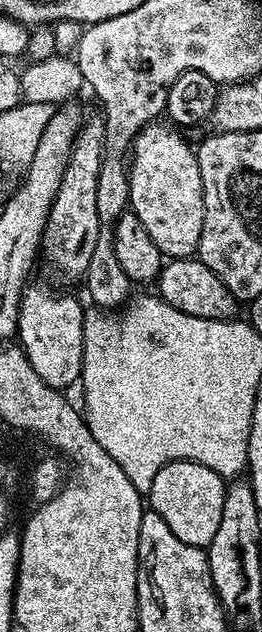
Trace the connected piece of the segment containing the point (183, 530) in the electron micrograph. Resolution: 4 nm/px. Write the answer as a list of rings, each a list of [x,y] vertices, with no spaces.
[[[178,460],[169,462],[161,466],[161,470],[157,470],[153,486],[145,496],[149,501],[150,511],[165,518],[165,526],[169,526],[169,530],[173,530],[173,534],[177,534],[181,542],[189,542],[189,546],[206,550],[213,542],[213,534],[217,534],[217,525],[221,522],[221,510],[225,507],[226,493],[227,484],[224,477],[209,470],[209,466]]]

